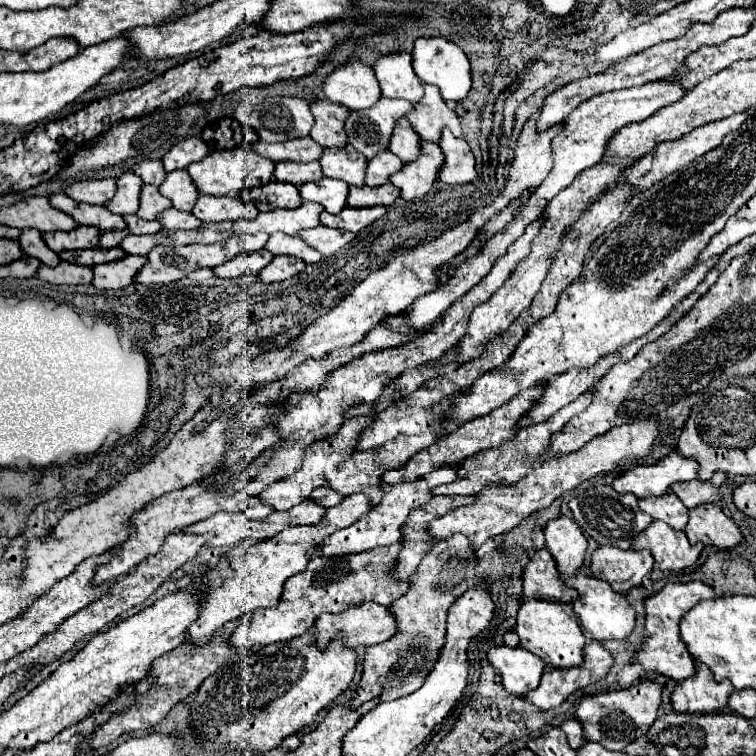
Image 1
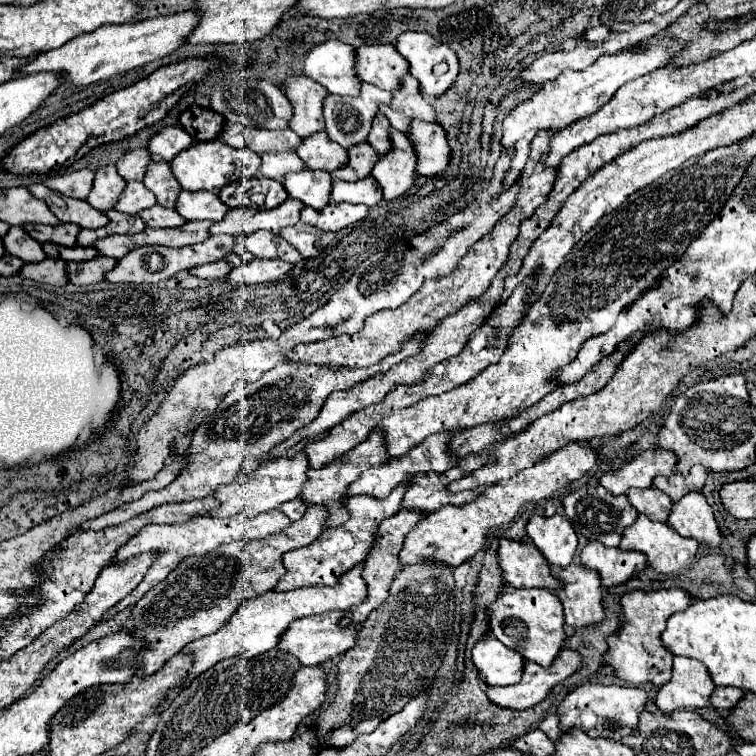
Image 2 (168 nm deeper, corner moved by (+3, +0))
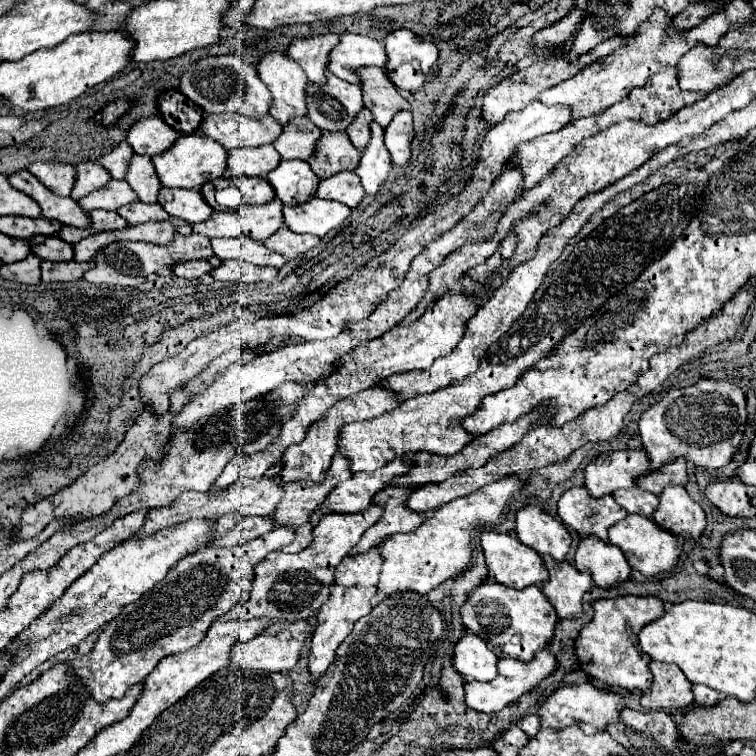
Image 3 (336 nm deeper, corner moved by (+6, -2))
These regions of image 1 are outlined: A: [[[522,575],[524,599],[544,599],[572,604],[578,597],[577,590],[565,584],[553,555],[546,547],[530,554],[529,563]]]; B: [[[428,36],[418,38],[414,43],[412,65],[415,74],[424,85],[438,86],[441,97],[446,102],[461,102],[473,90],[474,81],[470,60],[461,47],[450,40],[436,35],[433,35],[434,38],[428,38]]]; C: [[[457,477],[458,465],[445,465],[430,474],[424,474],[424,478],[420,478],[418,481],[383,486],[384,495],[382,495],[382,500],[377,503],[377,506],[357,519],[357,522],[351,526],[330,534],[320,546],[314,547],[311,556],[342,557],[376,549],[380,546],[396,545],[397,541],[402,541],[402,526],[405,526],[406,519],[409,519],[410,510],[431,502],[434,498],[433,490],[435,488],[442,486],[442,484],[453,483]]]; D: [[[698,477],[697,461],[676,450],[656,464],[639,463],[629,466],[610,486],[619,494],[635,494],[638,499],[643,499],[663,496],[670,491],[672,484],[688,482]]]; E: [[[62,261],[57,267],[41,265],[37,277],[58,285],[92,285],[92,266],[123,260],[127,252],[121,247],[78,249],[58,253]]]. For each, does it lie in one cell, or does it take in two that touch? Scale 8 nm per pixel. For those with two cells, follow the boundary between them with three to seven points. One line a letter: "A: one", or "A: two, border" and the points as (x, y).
A: one
B: one
C: one
D: one
E: two, border (62, 261), (67, 260), (91, 267)

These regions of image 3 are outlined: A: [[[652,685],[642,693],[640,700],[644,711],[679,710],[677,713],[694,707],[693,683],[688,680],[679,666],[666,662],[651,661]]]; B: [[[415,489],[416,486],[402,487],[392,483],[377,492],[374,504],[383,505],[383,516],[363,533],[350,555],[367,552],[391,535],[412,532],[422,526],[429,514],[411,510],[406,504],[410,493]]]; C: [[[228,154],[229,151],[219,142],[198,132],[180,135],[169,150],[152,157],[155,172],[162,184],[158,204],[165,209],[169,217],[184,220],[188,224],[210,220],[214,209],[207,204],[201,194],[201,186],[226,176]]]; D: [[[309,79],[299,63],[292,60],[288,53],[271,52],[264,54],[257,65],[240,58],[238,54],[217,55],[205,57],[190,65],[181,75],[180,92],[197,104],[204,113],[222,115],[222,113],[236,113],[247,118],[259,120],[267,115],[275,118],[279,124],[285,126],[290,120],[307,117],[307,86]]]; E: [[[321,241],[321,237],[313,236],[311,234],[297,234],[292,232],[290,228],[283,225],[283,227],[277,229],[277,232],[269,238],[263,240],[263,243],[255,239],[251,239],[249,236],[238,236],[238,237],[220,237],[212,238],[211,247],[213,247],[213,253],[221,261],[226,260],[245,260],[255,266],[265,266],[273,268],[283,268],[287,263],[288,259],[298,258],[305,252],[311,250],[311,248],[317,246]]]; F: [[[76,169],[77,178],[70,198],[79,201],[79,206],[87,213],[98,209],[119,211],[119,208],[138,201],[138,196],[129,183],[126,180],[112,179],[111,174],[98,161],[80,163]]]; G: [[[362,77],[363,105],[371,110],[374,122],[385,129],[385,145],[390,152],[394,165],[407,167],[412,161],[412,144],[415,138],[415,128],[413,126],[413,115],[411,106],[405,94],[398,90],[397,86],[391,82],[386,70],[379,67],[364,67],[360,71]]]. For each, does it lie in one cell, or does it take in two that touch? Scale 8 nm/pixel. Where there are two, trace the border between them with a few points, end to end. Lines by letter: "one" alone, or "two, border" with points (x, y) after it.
A: one
B: one
C: two, border (162, 187), (193, 188), (199, 191)
D: two, border (256, 65), (258, 77), (265, 84), (271, 95), (270, 114)
E: two, border (261, 243), (270, 249), (278, 251), (287, 259)
F: two, border (112, 179), (101, 187), (94, 189), (85, 197), (77, 200)
G: two, border (409, 111), (407, 109), (399, 111), (386, 125), (386, 128)

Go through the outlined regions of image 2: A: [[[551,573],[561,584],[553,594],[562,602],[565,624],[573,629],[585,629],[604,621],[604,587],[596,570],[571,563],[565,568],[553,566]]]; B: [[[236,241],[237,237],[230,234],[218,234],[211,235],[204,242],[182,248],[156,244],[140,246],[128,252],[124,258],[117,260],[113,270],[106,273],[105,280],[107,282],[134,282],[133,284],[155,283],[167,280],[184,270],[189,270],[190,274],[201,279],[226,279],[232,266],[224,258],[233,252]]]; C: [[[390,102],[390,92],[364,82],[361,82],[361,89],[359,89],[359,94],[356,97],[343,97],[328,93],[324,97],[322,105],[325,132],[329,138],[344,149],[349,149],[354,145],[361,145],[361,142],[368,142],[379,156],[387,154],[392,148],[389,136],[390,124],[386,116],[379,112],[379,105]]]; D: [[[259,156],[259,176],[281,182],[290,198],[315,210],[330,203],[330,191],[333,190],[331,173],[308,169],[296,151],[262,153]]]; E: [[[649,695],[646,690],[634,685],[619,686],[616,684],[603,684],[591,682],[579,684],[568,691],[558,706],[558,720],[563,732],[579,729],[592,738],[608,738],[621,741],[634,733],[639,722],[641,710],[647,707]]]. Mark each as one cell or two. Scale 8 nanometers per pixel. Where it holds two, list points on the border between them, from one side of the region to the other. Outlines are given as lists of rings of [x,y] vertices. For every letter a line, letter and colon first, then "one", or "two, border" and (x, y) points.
A: one
B: two, border (223, 259), (220, 258), (205, 264), (195, 265), (188, 269)
C: two, border (378, 110), (373, 116), (372, 125), (365, 138), (366, 141)
D: two, border (306, 168), (287, 173), (282, 178), (282, 182)
E: one

